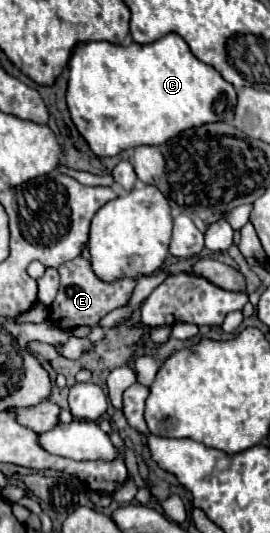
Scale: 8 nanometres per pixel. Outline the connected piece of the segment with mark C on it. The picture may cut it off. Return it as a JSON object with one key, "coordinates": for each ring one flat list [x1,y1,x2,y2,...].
{"coordinates":[[166,34,152,44,114,46,110,42,88,42,76,46,72,52,68,80,68,108,72,122,82,138,88,142,96,156,116,156,122,150,136,146,160,146,192,126,204,126,208,122,232,122,236,108,236,90,226,82,212,66,200,62,178,34]]}

